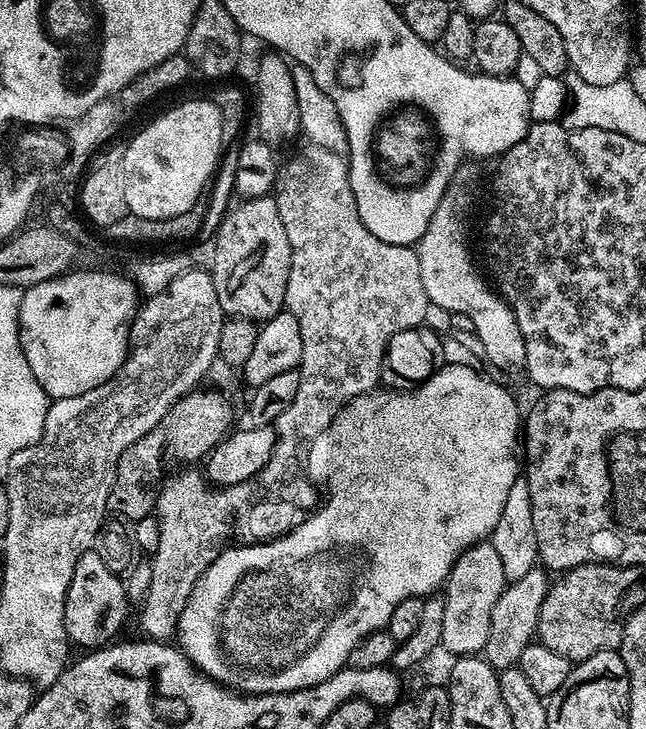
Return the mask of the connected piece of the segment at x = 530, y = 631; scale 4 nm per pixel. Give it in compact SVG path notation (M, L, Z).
M537 566L525 574L523 578L508 582L501 591L501 596L494 602L491 611L489 637L486 638L482 655L497 670L515 668L522 658L522 650L533 643L538 626L538 614L542 610L542 602L550 587L550 576L543 567Z

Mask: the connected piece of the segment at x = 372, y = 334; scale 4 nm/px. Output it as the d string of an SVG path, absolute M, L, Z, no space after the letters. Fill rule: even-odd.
M304 147L308 148L302 149L297 156L290 157L285 164L283 161L274 185L274 199L278 206L278 215L282 218L282 226L286 226L286 238L290 238L290 250L292 251L290 254L290 278L286 282L284 308L290 314L294 314L294 318L298 318L298 326L302 329L302 358L298 369L300 373L298 394L294 398L294 402L290 402L288 409L282 410L282 414L278 414L274 425L276 441L274 442L274 454L270 454L268 476L280 476L280 472L284 472L284 468L292 468L292 456L296 456L296 448L300 448L300 444L312 444L314 438L318 438L318 434L322 434L322 430L326 430L326 426L330 426L330 422L334 422L336 415L350 401L372 391L381 383L379 368L382 368L385 363L384 349L387 348L390 338L394 338L394 334L398 334L402 330L421 327L425 323L424 315L430 312L428 295L422 286L422 270L418 262L416 248L406 244L382 242L382 238L374 238L374 234L370 234L370 230L366 230L362 218L358 218L354 194L350 190L347 159L341 153L331 152L325 148Z

